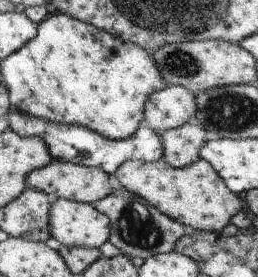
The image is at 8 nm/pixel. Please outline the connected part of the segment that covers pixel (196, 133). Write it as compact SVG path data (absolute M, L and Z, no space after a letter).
M193 122L159 134L164 147L162 159L173 168L187 167L190 163L198 161L200 149L206 145L206 141L209 141L206 131Z

